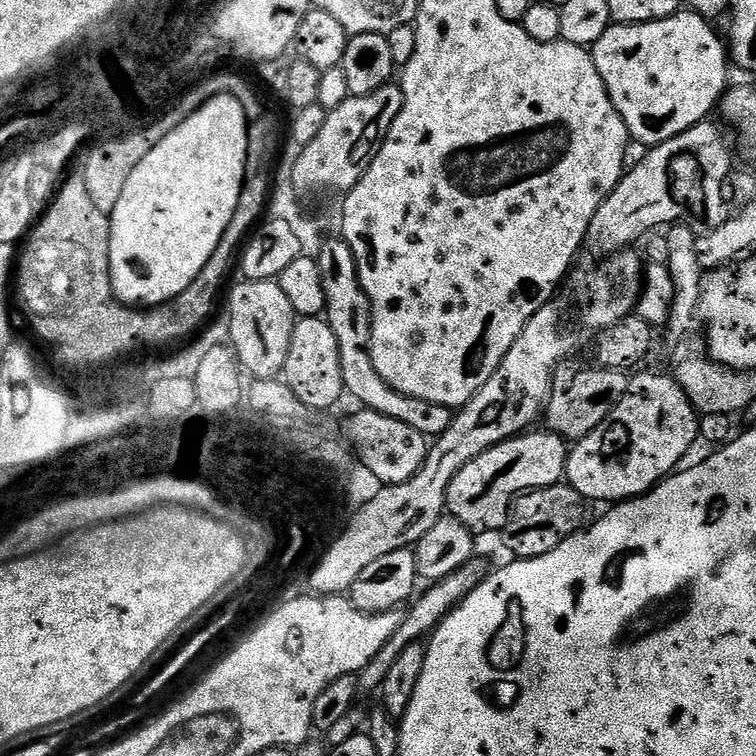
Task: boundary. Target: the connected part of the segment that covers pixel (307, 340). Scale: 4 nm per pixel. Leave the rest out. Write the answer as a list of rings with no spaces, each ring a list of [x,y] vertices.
[[[323,315],[302,316],[297,319],[294,334],[290,334],[290,350],[282,379],[305,409],[332,408],[345,395],[342,382],[342,360],[338,354],[338,338]]]

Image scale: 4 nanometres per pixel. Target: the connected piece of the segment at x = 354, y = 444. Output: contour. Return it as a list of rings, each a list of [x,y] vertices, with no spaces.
[[[356,410],[349,418],[346,440],[359,461],[364,463],[384,486],[409,480],[427,458],[430,447],[429,437],[418,434],[418,430],[405,426],[395,418],[386,418],[386,414],[367,410]]]

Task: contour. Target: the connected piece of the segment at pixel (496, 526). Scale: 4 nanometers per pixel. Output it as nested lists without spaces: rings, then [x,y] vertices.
[[[529,430],[521,435],[512,437],[511,440],[504,440],[501,444],[496,444],[488,448],[478,458],[474,458],[450,482],[446,499],[447,515],[453,516],[458,522],[462,522],[467,528],[480,532],[499,533],[503,529],[508,510],[513,500],[525,492],[532,492],[536,488],[549,488],[561,483],[565,479],[568,471],[569,445],[564,437],[556,432],[547,430]]]

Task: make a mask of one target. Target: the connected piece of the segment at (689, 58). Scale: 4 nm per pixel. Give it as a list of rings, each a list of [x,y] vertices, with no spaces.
[[[681,10],[670,18],[651,20],[645,24],[618,24],[598,38],[590,51],[592,61],[602,74],[602,82],[608,91],[614,110],[626,122],[629,137],[643,146],[655,146],[690,130],[695,124],[703,124],[711,112],[717,111],[718,105],[729,87],[728,68],[730,56],[726,51],[725,41],[711,28],[709,21],[699,12]]]

